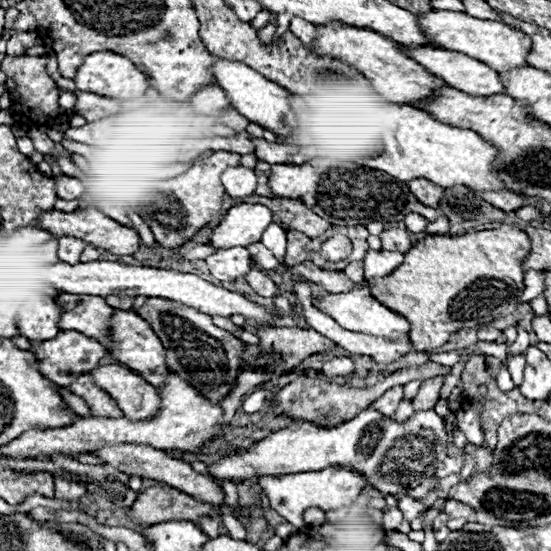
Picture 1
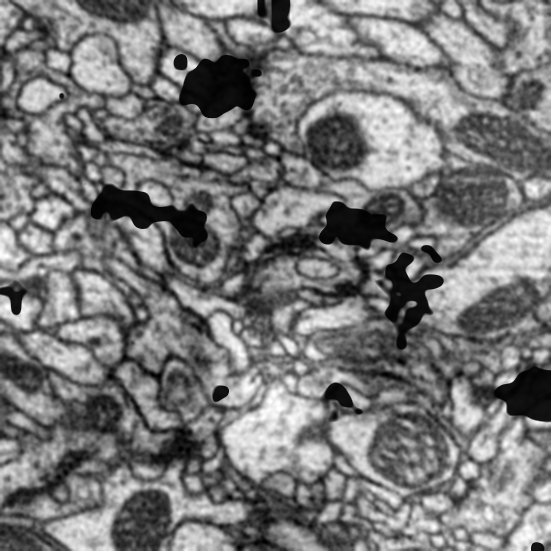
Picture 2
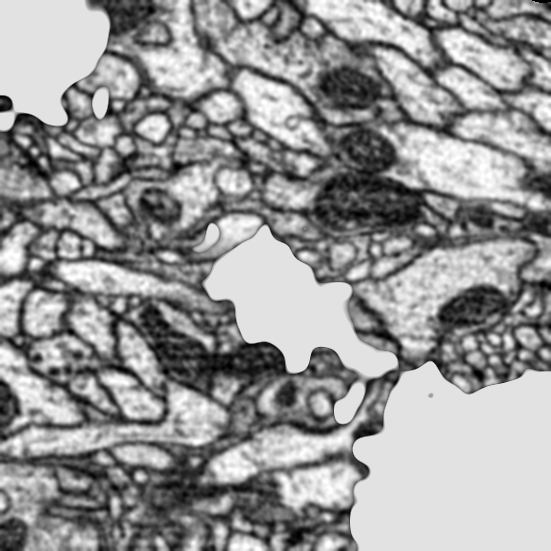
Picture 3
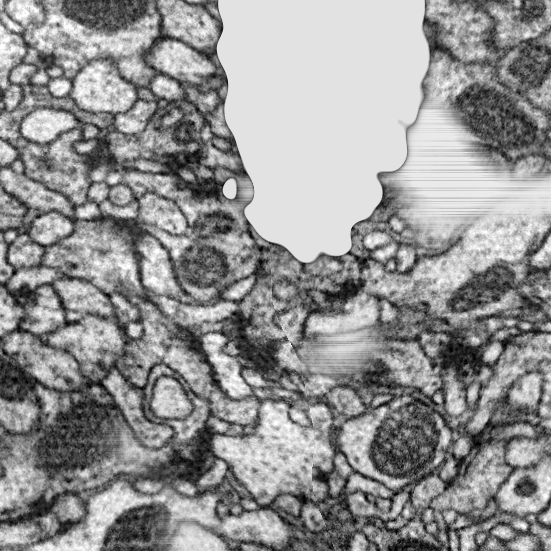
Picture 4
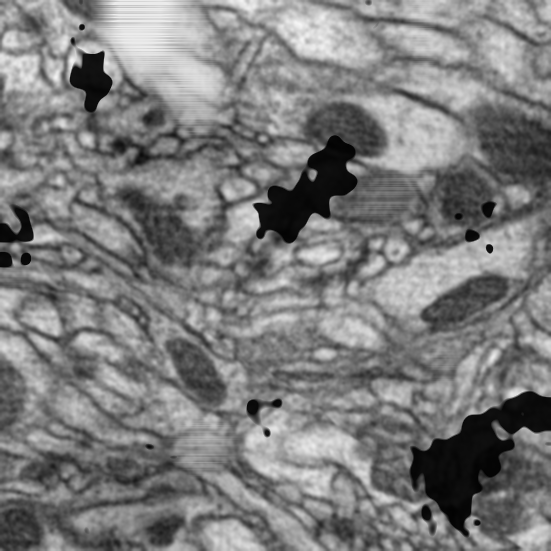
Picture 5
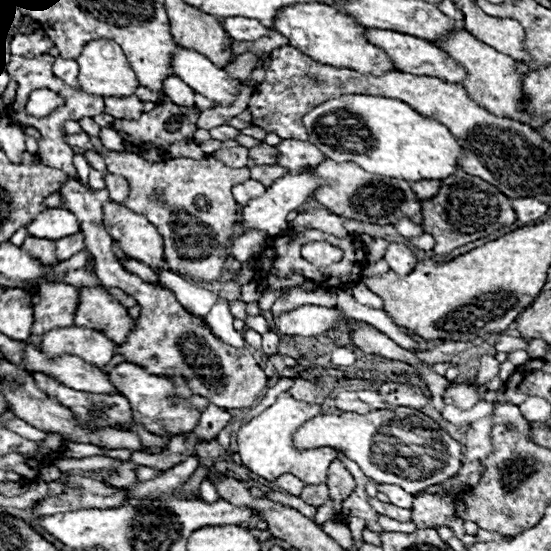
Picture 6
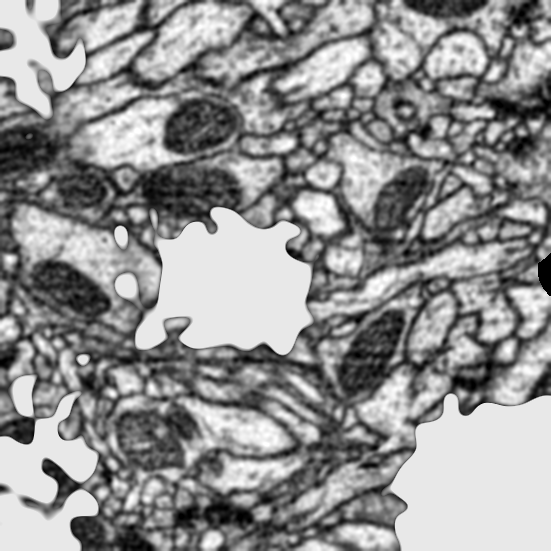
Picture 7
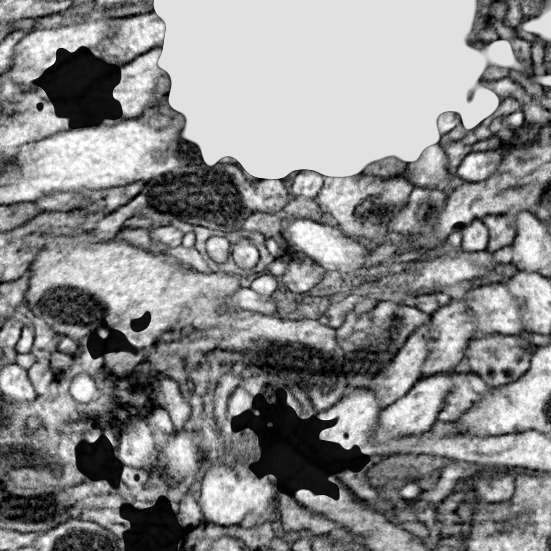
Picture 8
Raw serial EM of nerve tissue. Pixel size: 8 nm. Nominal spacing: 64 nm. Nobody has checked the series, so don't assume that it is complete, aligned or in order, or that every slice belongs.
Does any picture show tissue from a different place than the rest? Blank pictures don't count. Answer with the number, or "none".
none

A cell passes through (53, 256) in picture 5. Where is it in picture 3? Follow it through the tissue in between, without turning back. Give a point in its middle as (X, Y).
(45, 245)

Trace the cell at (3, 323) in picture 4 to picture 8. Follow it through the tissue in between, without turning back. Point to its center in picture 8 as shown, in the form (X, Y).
(494, 308)

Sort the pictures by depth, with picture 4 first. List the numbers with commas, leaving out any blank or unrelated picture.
4, 2, 6, 5, 7, 1, 3, 8

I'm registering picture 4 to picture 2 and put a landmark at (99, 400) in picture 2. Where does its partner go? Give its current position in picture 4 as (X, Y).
(87, 413)

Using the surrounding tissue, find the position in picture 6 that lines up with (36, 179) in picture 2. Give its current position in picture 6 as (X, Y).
(42, 189)

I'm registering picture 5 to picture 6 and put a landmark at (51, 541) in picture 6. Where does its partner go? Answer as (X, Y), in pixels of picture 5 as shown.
(68, 537)

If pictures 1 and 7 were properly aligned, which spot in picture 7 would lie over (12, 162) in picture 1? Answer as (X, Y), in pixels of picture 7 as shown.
(548, 137)

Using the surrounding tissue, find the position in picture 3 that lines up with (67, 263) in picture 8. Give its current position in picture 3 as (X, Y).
(482, 267)

